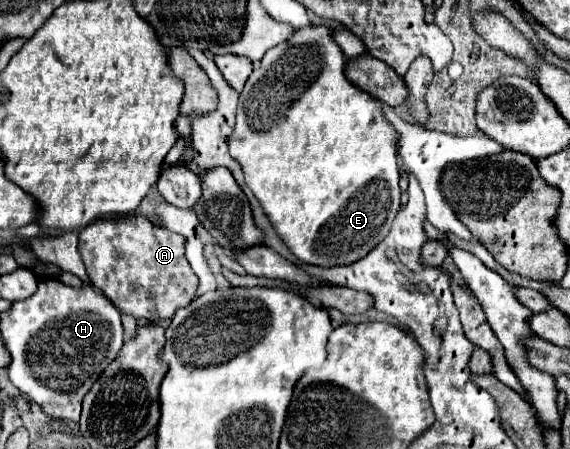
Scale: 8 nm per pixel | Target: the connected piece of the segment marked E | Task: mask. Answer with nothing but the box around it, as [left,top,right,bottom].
[229,26,401,268]

